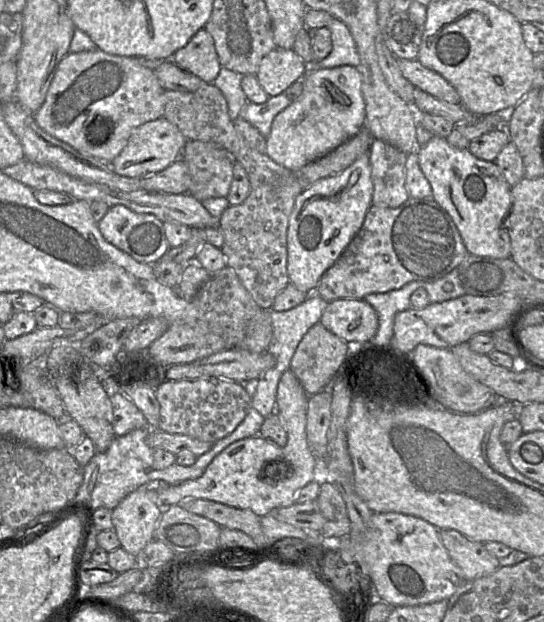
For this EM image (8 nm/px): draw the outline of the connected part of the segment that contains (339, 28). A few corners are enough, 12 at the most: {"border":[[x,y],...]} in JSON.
{"border":[[334,17],[327,27],[332,51],[305,63],[306,71],[357,67],[360,56],[348,26]]}

